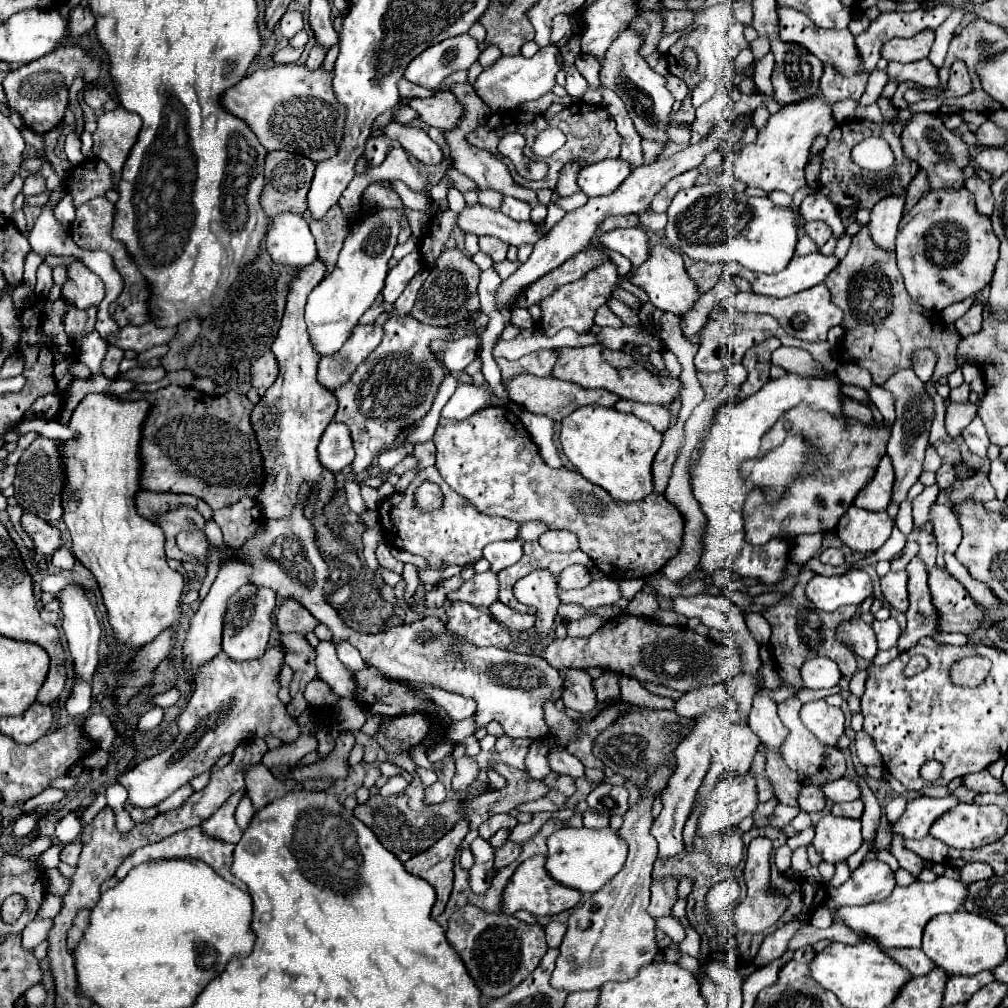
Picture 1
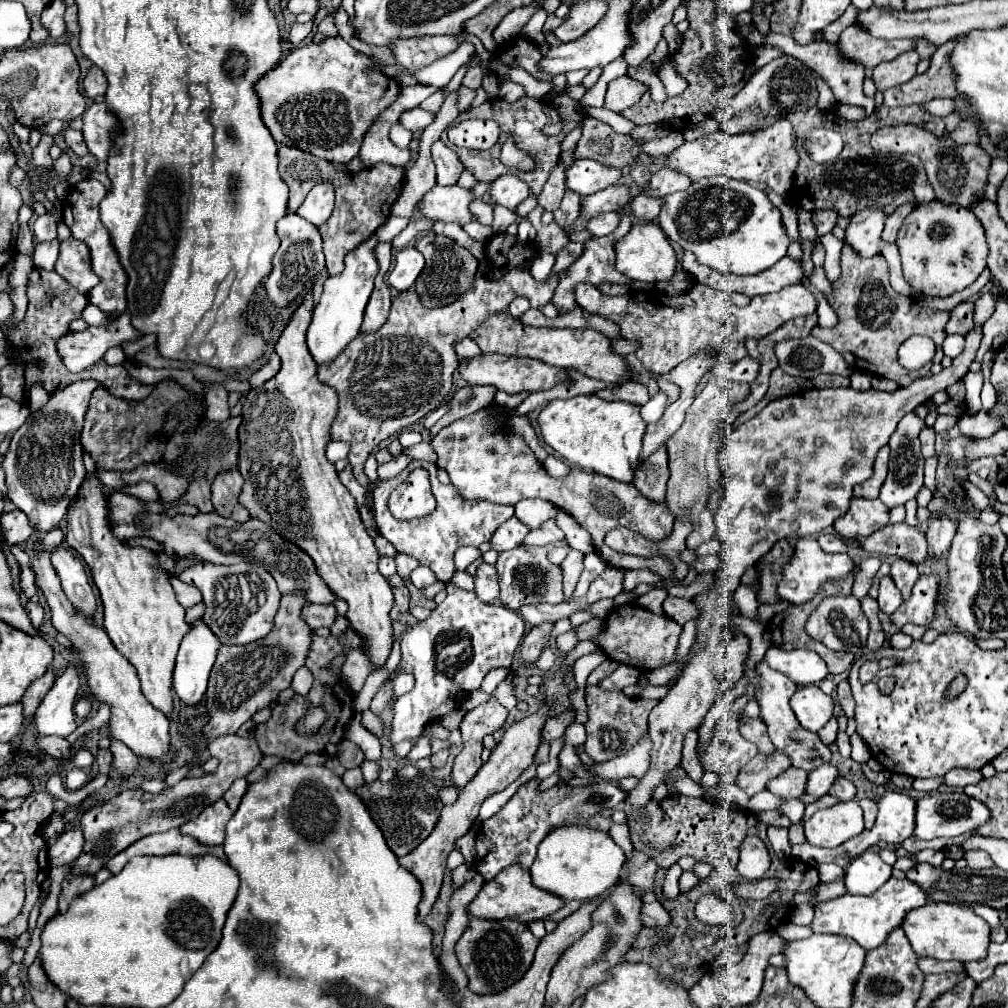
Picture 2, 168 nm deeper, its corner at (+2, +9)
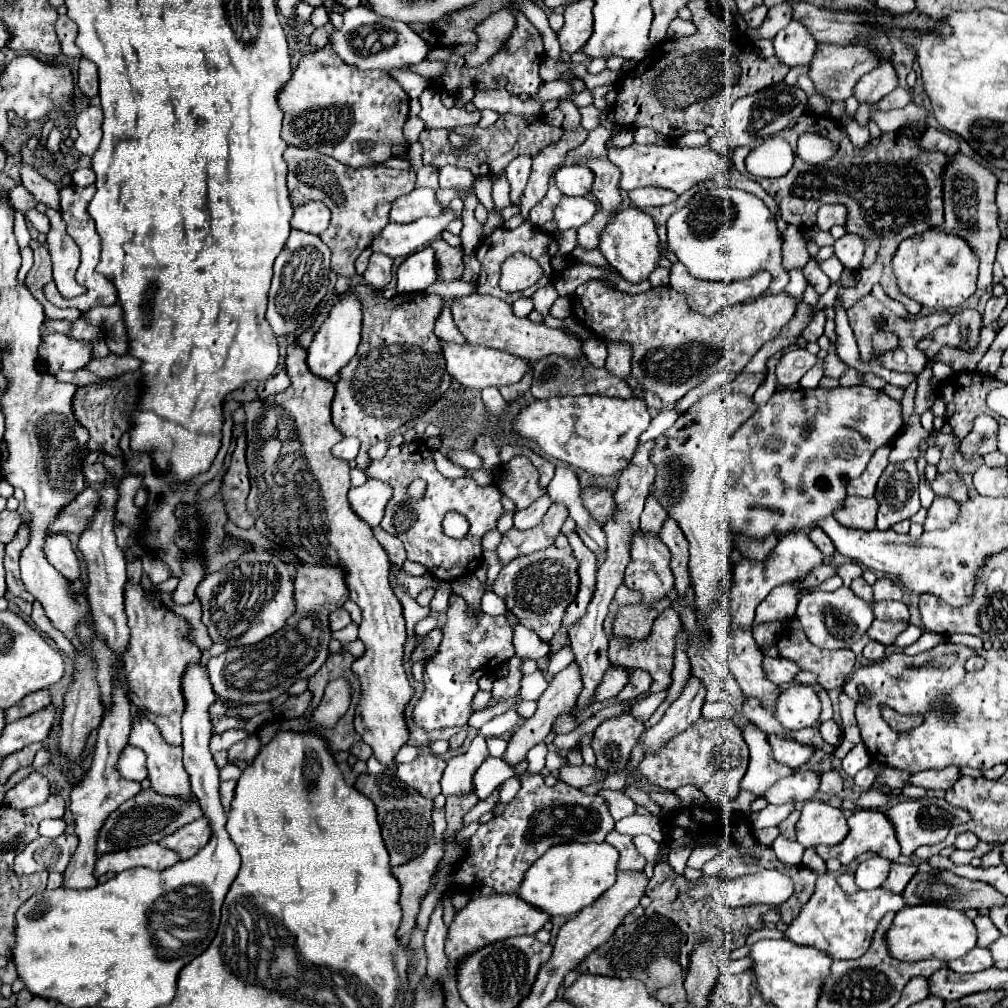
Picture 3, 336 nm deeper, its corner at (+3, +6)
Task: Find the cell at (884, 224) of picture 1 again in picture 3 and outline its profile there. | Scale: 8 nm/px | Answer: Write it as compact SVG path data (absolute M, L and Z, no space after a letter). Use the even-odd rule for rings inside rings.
M846 233L842 239L834 241L834 255L840 259L840 263L846 269L858 269L860 261L864 257L864 241L860 241L860 237Z

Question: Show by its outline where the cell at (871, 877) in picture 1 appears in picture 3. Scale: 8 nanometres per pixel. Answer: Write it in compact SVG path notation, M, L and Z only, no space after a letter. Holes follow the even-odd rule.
M870 857L868 861L860 863L856 869L856 883L860 889L876 889L880 887L890 873L890 861L882 857Z

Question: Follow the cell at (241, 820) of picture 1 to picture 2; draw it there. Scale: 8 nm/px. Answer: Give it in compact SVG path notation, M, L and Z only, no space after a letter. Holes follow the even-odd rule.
M241 778L241 780L233 782L233 786L225 792L225 796L223 796L223 798L227 800L227 804L229 804L229 808L231 808L231 810L237 810L237 808L239 808L239 802L241 802L241 798L245 796L247 788L249 788L249 782L247 782L245 778Z

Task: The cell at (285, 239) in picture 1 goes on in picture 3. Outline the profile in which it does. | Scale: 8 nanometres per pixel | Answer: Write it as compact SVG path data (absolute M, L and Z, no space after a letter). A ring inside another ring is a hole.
M292 229L284 251L278 255L274 265L274 279L268 297L266 321L276 335L290 335L302 329L306 319L314 317L316 307L322 303L330 285L330 249L318 235L300 233Z

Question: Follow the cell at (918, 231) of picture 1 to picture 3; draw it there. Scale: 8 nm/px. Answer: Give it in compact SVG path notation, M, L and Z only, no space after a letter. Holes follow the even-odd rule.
M932 229L898 245L892 255L892 273L902 295L914 299L922 307L942 311L962 305L976 291L978 259L972 249L968 249L968 243L960 241L960 237L948 235L942 229Z

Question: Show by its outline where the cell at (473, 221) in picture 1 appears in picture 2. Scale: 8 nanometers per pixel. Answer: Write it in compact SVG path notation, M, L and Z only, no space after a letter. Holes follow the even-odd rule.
M433 186L421 200L421 212L431 220L469 224L473 214L469 204L475 200L475 194L459 186Z

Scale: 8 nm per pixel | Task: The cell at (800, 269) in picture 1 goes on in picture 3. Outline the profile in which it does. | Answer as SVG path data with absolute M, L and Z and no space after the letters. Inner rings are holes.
M674 263L670 267L670 277L668 277L668 285L682 293L688 301L688 307L696 313L702 313L702 315L714 315L716 311L720 311L722 307L726 305L734 305L734 303L742 303L746 299L752 299L752 297L760 297L766 293L768 285L772 281L772 275L768 271L760 271L748 279L742 279L742 281L732 281L732 283L706 283L706 281L696 281L694 277L688 277L688 271L684 269L682 263Z

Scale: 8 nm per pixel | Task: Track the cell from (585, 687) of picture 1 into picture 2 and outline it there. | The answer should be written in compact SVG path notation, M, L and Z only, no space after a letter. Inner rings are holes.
M587 686L585 692L587 702L587 740L585 740L585 752L595 762L605 762L615 758L617 754L625 754L633 744L641 740L641 736L647 730L647 716L657 704L657 700L645 700L645 698L629 698L623 692L607 692L599 686Z

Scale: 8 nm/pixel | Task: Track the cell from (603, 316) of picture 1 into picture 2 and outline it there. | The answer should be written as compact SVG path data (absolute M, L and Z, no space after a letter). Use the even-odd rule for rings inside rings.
M581 284L577 286L577 304L591 314L613 320L621 328L621 336L625 340L639 344L635 356L655 374L669 372L679 362L689 358L689 354L695 354L705 346L717 350L717 362L737 362L747 356L747 338L763 338L793 318L811 316L817 312L815 294L803 284L787 286L775 294L753 296L743 308L731 302L721 304L721 294L703 284L695 284L687 294L679 296L667 296L657 290L605 296L595 286Z

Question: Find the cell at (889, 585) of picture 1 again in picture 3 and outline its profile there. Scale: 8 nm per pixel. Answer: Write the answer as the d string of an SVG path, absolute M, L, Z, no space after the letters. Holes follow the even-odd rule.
M880 601L874 607L874 617L882 621L908 621L908 607L902 601Z

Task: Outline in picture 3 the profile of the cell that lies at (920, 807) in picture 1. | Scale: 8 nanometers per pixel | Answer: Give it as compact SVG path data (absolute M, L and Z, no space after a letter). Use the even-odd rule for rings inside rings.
M856 811L852 817L848 817L848 827L850 827L850 833L842 843L834 847L828 847L828 845L816 847L818 855L824 861L834 857L842 865L850 865L856 859L856 855L866 851L872 851L888 861L896 861L900 857L900 845L884 813Z

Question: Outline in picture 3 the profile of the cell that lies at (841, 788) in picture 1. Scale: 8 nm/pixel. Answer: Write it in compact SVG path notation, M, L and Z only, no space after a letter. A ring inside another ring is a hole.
M796 771L790 777L778 779L766 793L764 799L774 805L782 803L806 803L816 797L820 779L814 771Z

